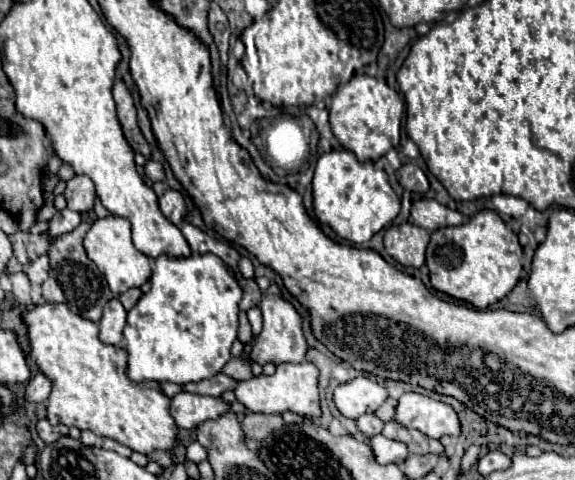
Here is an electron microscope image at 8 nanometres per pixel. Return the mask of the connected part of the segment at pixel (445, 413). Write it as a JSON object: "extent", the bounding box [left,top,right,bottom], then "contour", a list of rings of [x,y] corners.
{"extent":[396,393,460,439],"contour":[[[404,393],[398,399],[396,421],[408,429],[418,429],[432,439],[440,439],[442,435],[460,435],[456,411],[442,401],[420,393]]]}

